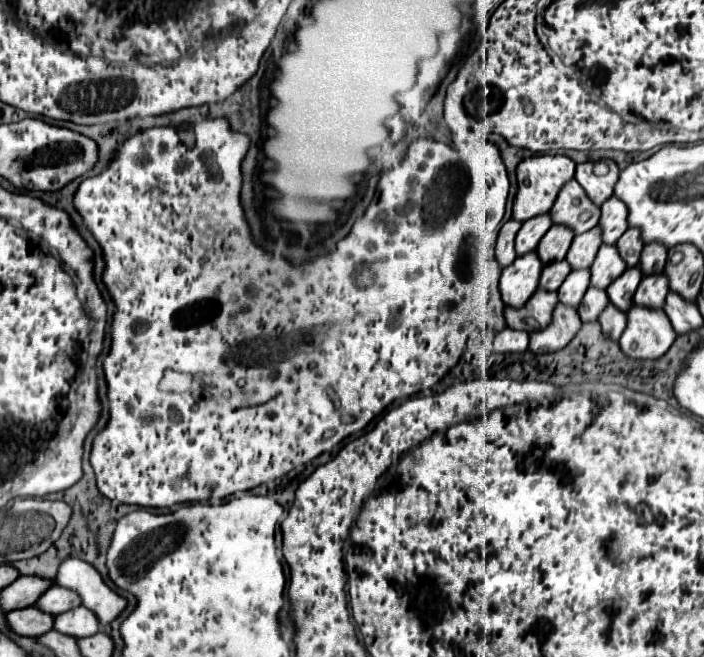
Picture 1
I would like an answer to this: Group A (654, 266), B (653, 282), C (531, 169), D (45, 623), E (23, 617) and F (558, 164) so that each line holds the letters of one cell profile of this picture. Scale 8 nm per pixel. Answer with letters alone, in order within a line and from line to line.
A
B
C F
D E

